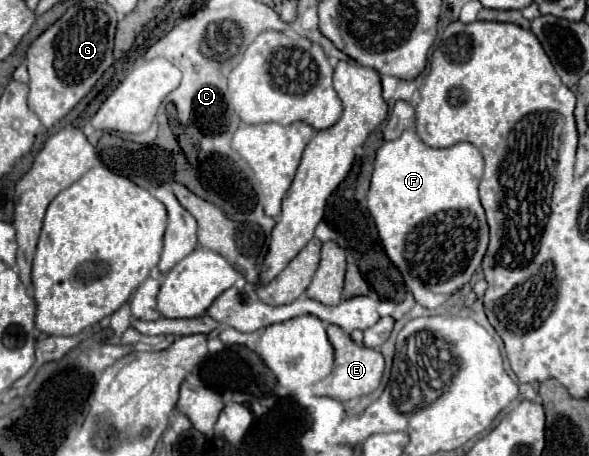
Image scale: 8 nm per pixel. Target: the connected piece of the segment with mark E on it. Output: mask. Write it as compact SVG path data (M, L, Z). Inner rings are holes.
M328 324L326 330L328 330L328 338L336 350L336 362L334 362L332 374L314 386L314 394L330 396L336 400L352 400L352 398L374 392L380 386L380 380L384 374L384 356L374 348L358 346L342 328L336 328L334 324Z

